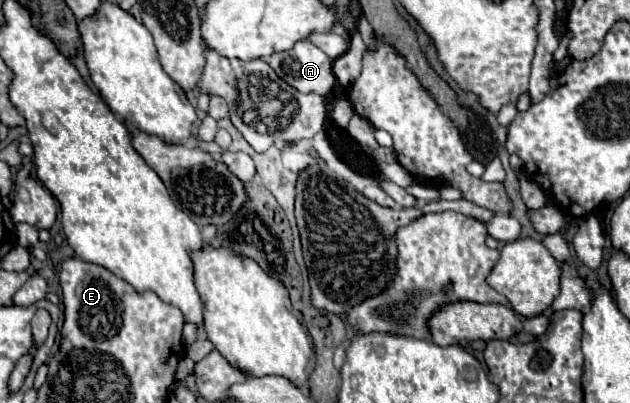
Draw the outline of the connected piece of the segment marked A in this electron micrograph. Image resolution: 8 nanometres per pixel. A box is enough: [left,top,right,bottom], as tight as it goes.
[270,40,336,96]

